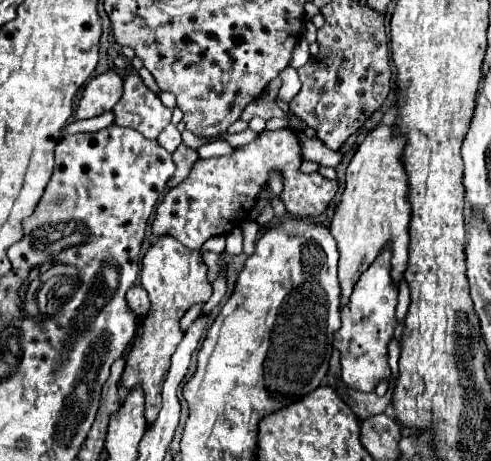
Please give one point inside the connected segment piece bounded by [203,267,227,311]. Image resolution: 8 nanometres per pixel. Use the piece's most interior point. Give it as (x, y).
(220, 284)

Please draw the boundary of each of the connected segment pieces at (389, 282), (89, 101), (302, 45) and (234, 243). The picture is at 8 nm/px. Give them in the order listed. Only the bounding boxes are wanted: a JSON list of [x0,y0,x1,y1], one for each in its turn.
[[333,247,399,393],[75,71,123,119],[291,39,309,69],[225,229,241,255]]

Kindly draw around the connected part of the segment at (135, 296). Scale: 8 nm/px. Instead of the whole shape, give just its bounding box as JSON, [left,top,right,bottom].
[127,283,149,317]

